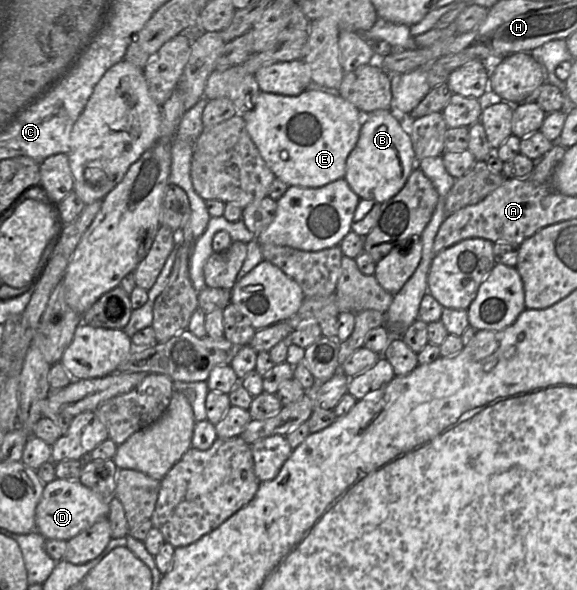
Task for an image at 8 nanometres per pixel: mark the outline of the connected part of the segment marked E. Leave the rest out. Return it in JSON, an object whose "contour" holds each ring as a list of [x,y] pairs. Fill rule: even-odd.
{"contour":[[[316,86],[298,96],[260,92],[252,110],[242,115],[248,134],[275,177],[288,186],[323,187],[346,173],[346,160],[356,146],[364,115],[337,92],[325,92]]]}

